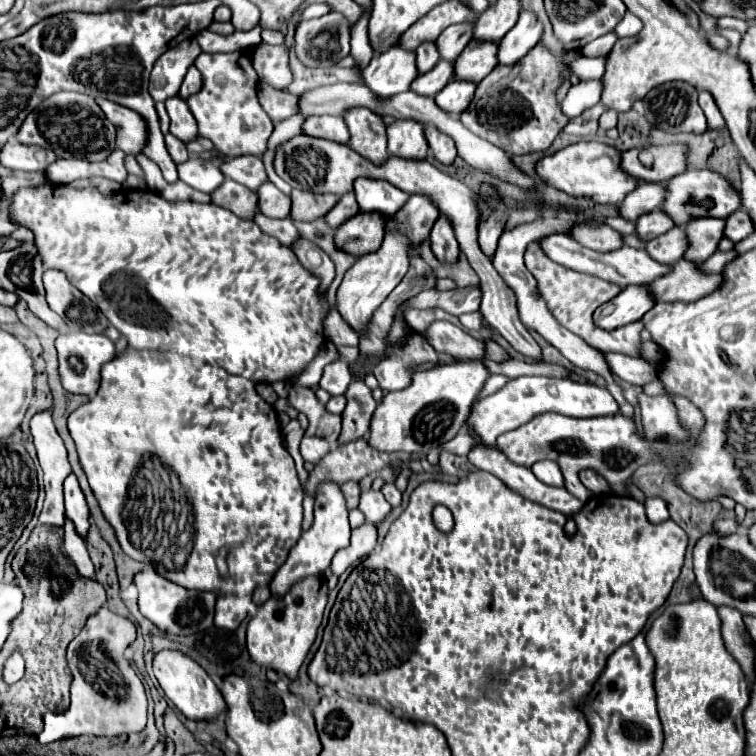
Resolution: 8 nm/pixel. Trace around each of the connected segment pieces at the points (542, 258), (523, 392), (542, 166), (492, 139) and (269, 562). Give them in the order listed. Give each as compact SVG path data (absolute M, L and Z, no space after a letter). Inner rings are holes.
M529 243L525 249L525 265L527 269L533 273L535 281L537 281L537 291L539 295L545 299L549 311L555 315L555 319L569 329L571 333L579 335L581 339L585 339L585 343L589 343L591 347L599 349L599 351L613 351L613 353L623 353L629 357L639 357L641 355L641 331L643 331L643 323L635 321L629 323L625 327L617 327L613 331L605 331L601 327L597 327L593 323L593 311L603 305L605 301L611 301L615 295L621 293L621 287L617 283L599 279L595 275L587 275L587 273L577 273L573 269L567 269L555 261L551 261L545 251L541 249L541 243Z
M519 377L509 381L497 393L477 399L471 405L467 427L471 427L471 431L483 443L495 443L497 435L505 431L513 431L525 425L535 415L549 413L549 411L569 415L569 417L601 417L601 415L619 413L619 405L603 387L581 385L581 383L573 383L567 379L553 379L553 377Z
M579 141L569 145L555 155L549 155L537 163L537 175L547 185L565 191L571 197L587 197L595 203L621 203L629 195L639 179L631 177L621 169L621 151L617 147L599 143L599 141Z
M543 43L533 47L515 65L497 65L479 85L469 109L461 113L461 123L489 143L497 143L503 151L527 155L547 151L561 129L569 123L557 101L557 89L563 85L565 73L571 73L571 61L581 57L577 51L553 55Z
M127 347L125 353L117 355L113 361L105 363L105 367L101 371L101 387L99 387L97 395L93 399L89 399L87 403L83 403L81 407L77 407L69 415L69 433L77 445L81 467L89 479L89 485L91 485L97 501L99 501L101 513L109 521L109 525L113 527L115 537L117 537L121 549L125 551L125 555L129 555L131 559L137 559L137 555L141 555L141 551L143 551L145 555L141 555L141 559L137 559L137 561L151 563L159 575L163 575L181 587L197 589L197 591L213 591L217 595L221 595L221 593L225 595L229 591L231 593L241 593L241 591L253 593L255 587L271 583L277 569L285 563L291 547L301 537L303 489L301 489L301 483L297 479L295 463L293 463L291 455L287 453L287 449L283 447L277 411L273 409L273 405L265 403L257 395L253 381L233 377L217 363L197 361L193 357L193 351L189 351L189 353L185 353L185 351L133 351ZM143 457L157 457L161 463L171 467L177 473L177 477L181 479L179 485L183 485L185 489L183 487L181 489L169 489L169 483L165 477L173 471L165 471L165 467L161 467L161 463L145 463L145 467L141 467Z

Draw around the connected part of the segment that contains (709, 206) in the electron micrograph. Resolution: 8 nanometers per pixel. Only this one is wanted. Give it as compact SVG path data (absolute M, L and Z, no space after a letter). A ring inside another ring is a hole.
M689 169L683 175L677 175L669 183L669 195L663 211L669 211L673 219L677 219L677 227L685 227L687 221L695 217L729 217L733 211L741 207L741 193L735 191L721 173L709 169Z

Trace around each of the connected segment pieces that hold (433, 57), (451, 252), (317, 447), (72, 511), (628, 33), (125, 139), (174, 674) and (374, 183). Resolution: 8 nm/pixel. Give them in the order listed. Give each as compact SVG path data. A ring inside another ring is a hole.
M433 41L421 43L415 53L417 53L417 69L419 69L419 73L431 71L437 65L437 61L441 59L441 55L437 51L437 45Z
M441 215L433 229L431 229L431 247L433 247L433 253L441 259L441 261L449 261L449 263L455 263L457 257L459 257L459 243L455 239L455 233L453 233L453 225L451 225L451 219Z
M307 435L303 437L303 441L301 441L301 455L303 455L305 461L317 463L327 453L329 453L329 443L325 443L325 439L307 437Z
M73 473L65 479L65 513L75 523L79 535L85 537L89 529L89 509L87 509L85 495Z
M627 11L625 17L623 17L623 21L615 27L615 33L619 37L633 37L633 35L637 35L641 31L641 27L643 27L643 23L633 13Z
M103 97L95 99L105 117L115 125L117 129L117 149L137 155L141 153L141 147L145 145L147 139L147 127L145 121L135 111L129 111L127 107L121 107L113 101L107 101Z
M161 651L155 655L153 671L155 671L155 677L157 677L161 689L165 691L165 695L173 701L173 705L187 719L191 719L191 721L213 721L219 715L225 715L227 703L225 703L221 691L217 689L213 679L205 673L205 669L201 665L197 665L193 659L189 659L187 655L179 653L179 651Z
M361 177L355 181L355 195L361 211L381 211L393 217L409 199L409 193L379 179Z

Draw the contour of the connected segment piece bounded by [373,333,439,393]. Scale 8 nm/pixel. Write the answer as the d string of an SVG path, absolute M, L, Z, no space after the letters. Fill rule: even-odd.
M413 333L409 343L399 347L399 349L387 349L389 359L381 361L375 369L373 375L379 381L379 387L389 393L397 389L405 389L411 383L413 373L409 367L417 363L427 363L427 361L439 361L437 351L425 343L425 337L421 333Z

